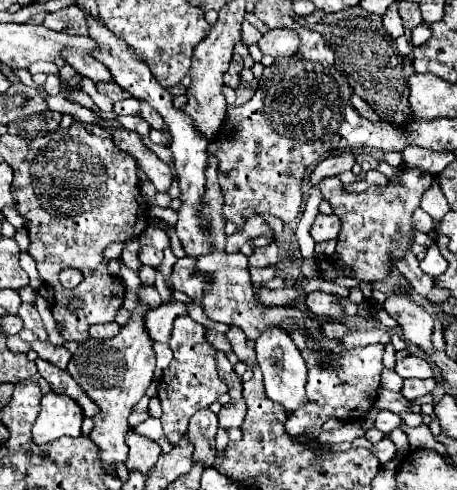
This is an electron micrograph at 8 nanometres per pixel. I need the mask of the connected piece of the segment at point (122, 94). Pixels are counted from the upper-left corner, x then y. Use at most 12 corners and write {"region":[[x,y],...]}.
{"region":[[116,82],[98,84],[98,92],[106,94],[112,102],[128,98]]}

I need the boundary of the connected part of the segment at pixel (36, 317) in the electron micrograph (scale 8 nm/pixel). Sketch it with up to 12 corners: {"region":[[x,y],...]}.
{"region":[[22,304],[18,316],[38,340],[46,340],[36,306]]}

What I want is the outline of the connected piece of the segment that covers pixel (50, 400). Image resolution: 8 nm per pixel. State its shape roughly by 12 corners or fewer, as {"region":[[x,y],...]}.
{"region":[[48,392],[32,426],[36,444],[80,436],[82,408]]}

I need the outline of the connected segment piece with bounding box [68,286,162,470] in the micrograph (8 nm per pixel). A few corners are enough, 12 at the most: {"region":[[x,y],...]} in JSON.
{"region":[[146,286],[132,320],[88,338],[68,372],[100,406],[88,434],[104,468],[128,456],[128,416],[152,382]]}

